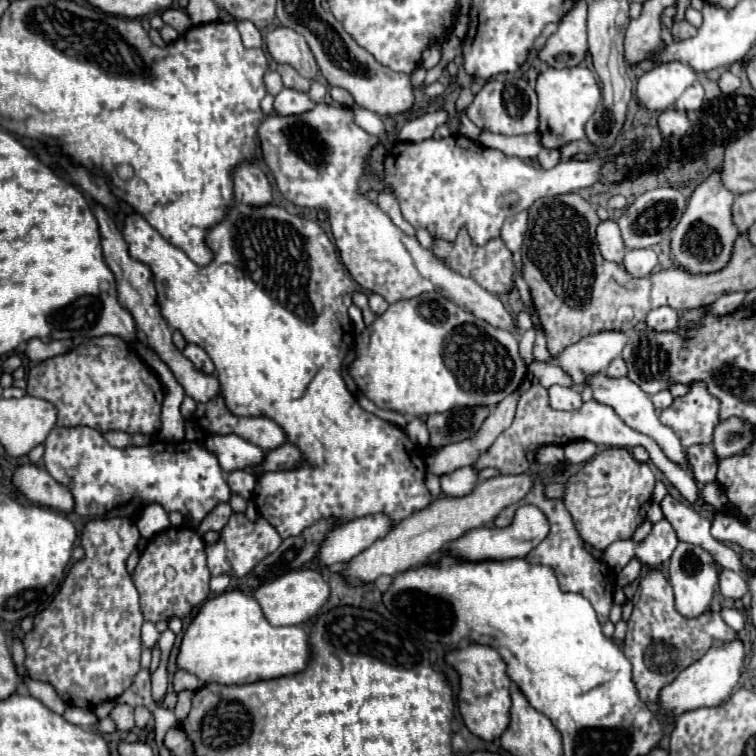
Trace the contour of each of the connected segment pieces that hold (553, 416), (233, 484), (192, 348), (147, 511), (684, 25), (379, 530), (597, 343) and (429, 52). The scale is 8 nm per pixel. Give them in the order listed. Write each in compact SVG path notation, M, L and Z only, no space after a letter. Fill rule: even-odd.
M534 383L530 387L530 391L526 391L520 401L518 401L518 409L516 409L516 417L514 423L508 427L508 431L500 433L498 439L494 441L494 445L490 447L488 453L484 453L474 467L476 469L484 469L484 467L496 467L502 473L526 473L530 469L530 463L534 463L536 451L542 445L566 445L568 441L578 441L578 439L588 439L594 441L596 445L606 445L606 447L624 447L624 449L632 449L636 445L642 445L648 453L650 459L656 463L656 467L668 477L668 481L680 491L680 495L690 501L692 505L696 501L700 501L700 491L696 487L696 481L690 473L686 473L684 469L676 467L676 463L672 463L662 451L660 447L656 447L656 443L652 443L652 439L648 439L646 435L640 435L638 431L630 429L616 413L612 407L602 405L598 401L588 401L584 403L580 409L574 411L556 411L552 407L548 407L548 393L542 385Z
M230 471L230 473L226 473L226 483L232 493L238 493L238 495L250 499L252 491L256 487L256 477L246 471Z
M188 343L182 353L184 353L184 357L188 357L188 359L196 365L196 369L200 369L200 371L204 371L204 373L214 373L214 363L210 361L208 353L206 353L202 347Z
M150 503L148 507L142 509L140 517L136 519L136 527L138 527L138 531L140 531L140 535L144 539L150 539L156 533L160 533L160 531L170 527L168 513L158 503Z
M680 21L680 23L674 23L672 25L672 35L676 41L682 41L682 39L690 39L696 35L696 27L692 27L688 21Z
M374 513L366 517L352 519L330 531L320 547L320 563L330 567L338 561L350 561L374 541L384 539L386 533L394 527L394 521L384 513Z
M538 331L534 343L534 359L562 367L564 371L568 371L568 375L572 375L576 385L582 385L584 375L590 375L592 371L606 371L612 359L616 359L622 353L626 343L626 331L600 331L564 349L558 357L550 357L544 333Z
M428 47L428 49L422 53L422 65L424 65L426 69L432 69L438 61L440 61L440 49L438 49L438 47Z

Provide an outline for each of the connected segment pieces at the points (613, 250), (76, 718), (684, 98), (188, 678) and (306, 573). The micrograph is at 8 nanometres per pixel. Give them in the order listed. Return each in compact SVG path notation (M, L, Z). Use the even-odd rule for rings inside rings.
M614 219L600 221L600 225L596 229L596 239L598 239L598 247L600 247L600 253L604 259L622 263L626 247L624 247L624 241L620 239L620 229Z
M66 707L66 713L64 713L64 717L70 721L70 723L74 723L74 725L80 725L80 727L92 727L92 725L96 725L96 715L90 711L90 709L78 709L78 707Z
M694 81L682 95L680 99L676 101L676 109L682 113L682 111L696 111L702 107L702 101L704 101L704 87L700 85L700 81Z
M176 671L174 675L174 691L196 691L200 689L202 683L200 679L196 679L194 675L190 675L188 671Z
M296 569L296 571L288 571L280 577L276 577L274 581L262 583L258 589L254 589L252 597L258 601L268 623L272 623L272 625L300 625L300 623L306 623L308 619L312 619L318 613L318 609L328 601L330 587L318 571Z

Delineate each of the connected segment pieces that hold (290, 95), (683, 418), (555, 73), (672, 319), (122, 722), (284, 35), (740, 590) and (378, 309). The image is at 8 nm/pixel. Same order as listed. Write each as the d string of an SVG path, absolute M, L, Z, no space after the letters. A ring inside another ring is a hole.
M282 89L274 99L274 111L278 115L300 115L308 111L308 107L314 107L310 97L292 89Z
M704 381L688 385L688 395L676 397L674 403L660 411L660 421L668 425L684 443L684 447L696 443L712 443L712 431L718 425L720 401L708 393Z
M548 67L538 75L536 81L536 93L538 93L538 111L540 111L540 139L542 145L548 149L564 147L570 141L586 139L584 125L592 117L598 101L600 101L600 85L594 79L594 73L584 67L568 67L568 69L554 69Z
M658 307L654 311L648 313L646 317L646 327L652 331L674 331L678 323L678 311L670 309L670 307Z
M116 705L110 711L110 717L116 723L116 729L118 731L126 733L126 731L132 731L134 729L134 709L130 705Z
M276 27L266 37L268 51L274 61L292 65L306 79L318 77L318 63L306 43L306 39L288 27Z
M724 569L720 573L720 591L722 591L724 597L736 601L736 599L742 599L748 593L748 585L742 579L740 573L730 571L730 569Z
M372 293L372 295L370 295L370 311L372 311L374 315L382 315L386 309L388 309L386 299L384 299L382 295L378 295L378 293Z

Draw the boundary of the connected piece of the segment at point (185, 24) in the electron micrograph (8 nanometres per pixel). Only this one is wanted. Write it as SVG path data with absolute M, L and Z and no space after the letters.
M168 9L168 11L164 11L162 19L164 19L164 23L172 25L178 33L184 33L192 25L190 17L184 11L180 11L180 9Z

